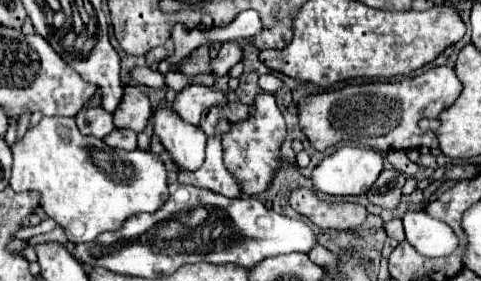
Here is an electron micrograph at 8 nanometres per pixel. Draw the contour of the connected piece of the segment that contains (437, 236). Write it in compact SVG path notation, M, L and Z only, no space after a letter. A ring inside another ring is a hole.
M424 210L408 212L404 218L406 240L426 258L444 258L458 248L458 236L442 220L430 218Z

